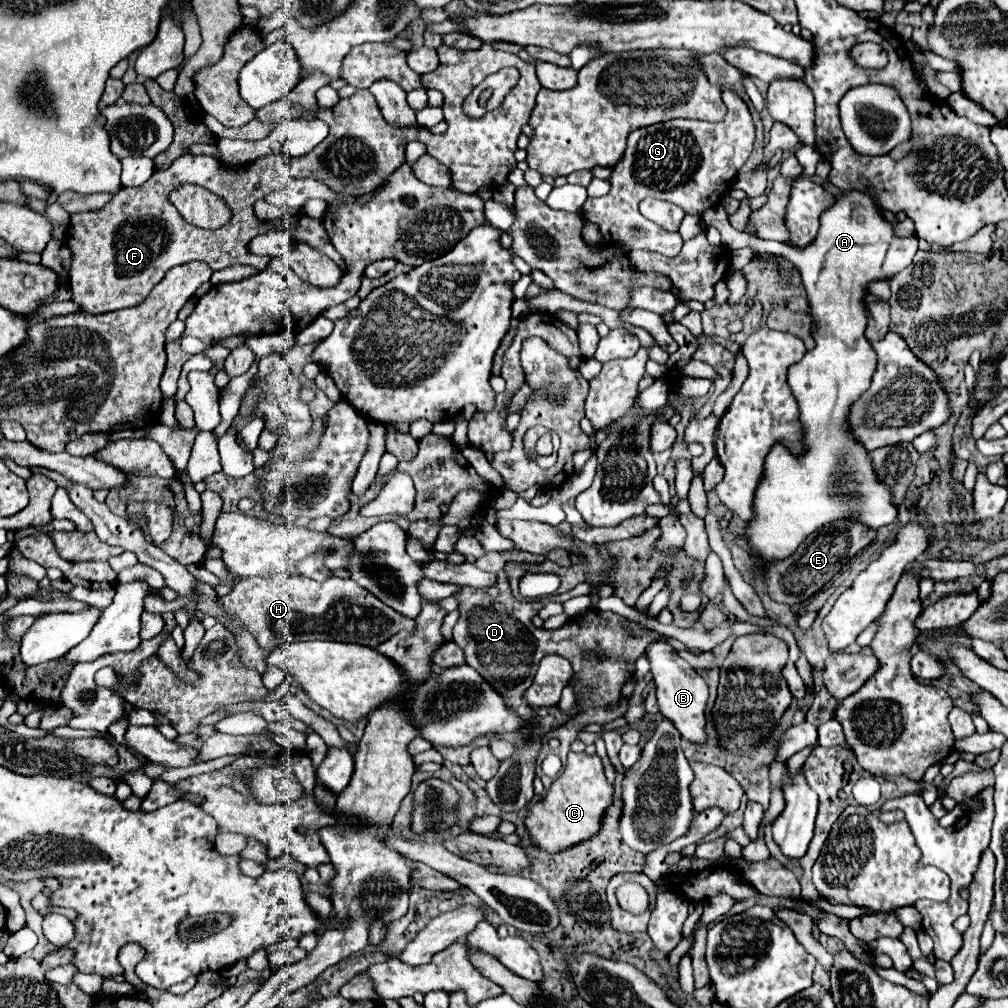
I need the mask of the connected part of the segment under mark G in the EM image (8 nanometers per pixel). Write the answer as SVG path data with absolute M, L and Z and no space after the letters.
M724 89L722 99L728 113L720 123L672 119L630 133L628 149L610 177L610 193L598 199L588 197L580 211L584 219L600 227L606 243L622 243L628 251L646 249L666 257L676 257L680 253L682 237L644 219L638 211L638 203L646 197L668 199L684 207L686 213L700 217L720 201L720 193L730 187L730 181L750 157L756 131L746 103L732 89Z

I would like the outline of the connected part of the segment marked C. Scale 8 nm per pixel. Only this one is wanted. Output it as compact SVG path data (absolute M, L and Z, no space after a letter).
M570 751L568 765L564 773L552 783L552 789L540 803L532 803L528 807L524 827L532 839L532 845L546 853L558 853L592 839L600 831L606 809L612 805L612 793L614 787L604 777L600 757Z

